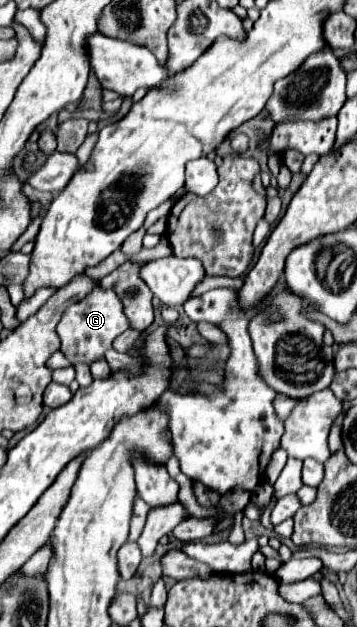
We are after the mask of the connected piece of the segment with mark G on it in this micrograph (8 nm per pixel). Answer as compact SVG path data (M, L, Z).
M95 288L81 302L69 306L57 326L57 334L61 338L61 352L71 364L93 364L101 360L109 348L113 348L113 340L129 328L127 316L123 314L123 304L119 302L113 290Z

